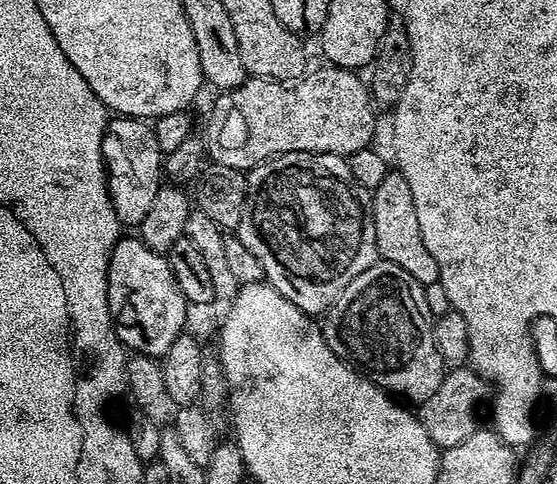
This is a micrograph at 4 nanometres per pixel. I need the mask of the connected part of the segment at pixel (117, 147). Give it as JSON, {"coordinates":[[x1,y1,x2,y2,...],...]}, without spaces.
{"coordinates":[[114,116,107,122,102,137,102,157,107,171,107,190,120,224,137,227,163,184,162,153,154,126,138,117]]}

